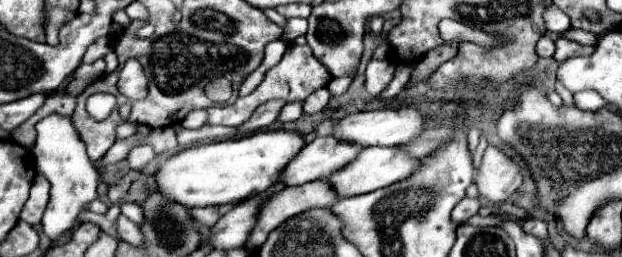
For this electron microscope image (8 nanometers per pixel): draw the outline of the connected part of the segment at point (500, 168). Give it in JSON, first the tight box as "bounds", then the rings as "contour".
{"bounds":[475,146,523,204],"contour":[[[487,146],[475,174],[479,196],[491,204],[501,204],[521,186],[521,182],[523,176],[519,166],[495,146]]]}

